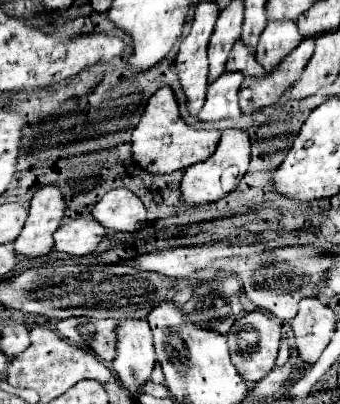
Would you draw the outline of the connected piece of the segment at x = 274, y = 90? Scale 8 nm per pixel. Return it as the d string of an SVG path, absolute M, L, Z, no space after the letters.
M305 37L273 71L265 73L263 77L245 77L239 89L241 111L251 113L275 103L279 95L297 81L297 75L301 75L301 67L305 67L311 55L313 37Z

